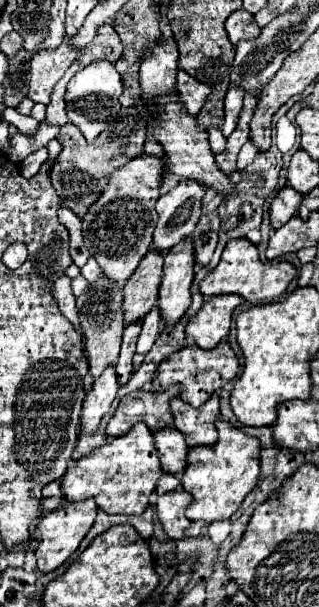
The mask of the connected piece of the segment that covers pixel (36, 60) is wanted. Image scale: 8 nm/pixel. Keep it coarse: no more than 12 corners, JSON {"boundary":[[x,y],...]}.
{"boundary":[[71,36],[31,60],[29,98],[47,104],[57,80],[83,54]]}

